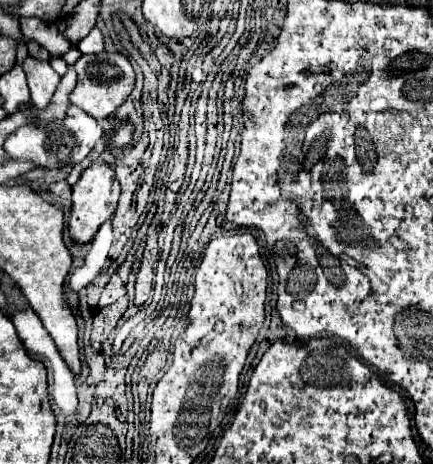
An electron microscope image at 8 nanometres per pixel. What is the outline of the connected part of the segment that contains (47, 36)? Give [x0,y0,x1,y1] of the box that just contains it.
[21,18,71,76]

